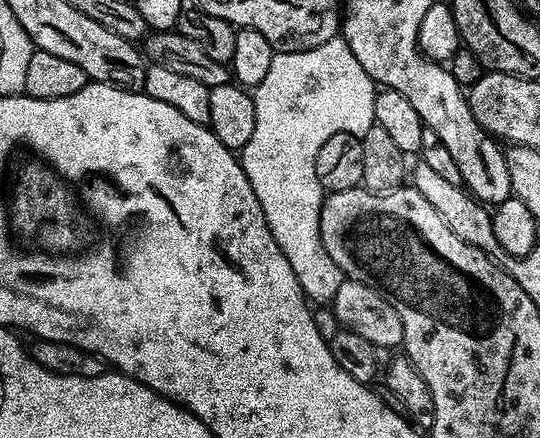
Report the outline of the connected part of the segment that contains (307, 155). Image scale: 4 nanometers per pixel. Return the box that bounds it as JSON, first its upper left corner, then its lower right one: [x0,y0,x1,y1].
[239,37,378,305]

